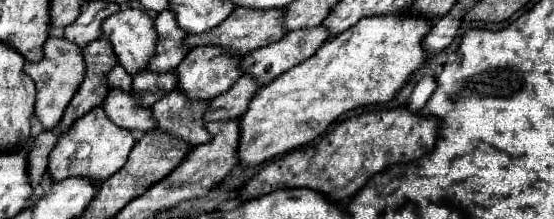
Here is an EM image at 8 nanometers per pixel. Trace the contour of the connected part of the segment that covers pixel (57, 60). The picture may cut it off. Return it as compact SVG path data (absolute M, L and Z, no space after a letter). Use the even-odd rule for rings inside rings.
M47 39L43 47L43 59L39 63L25 63L25 73L35 81L37 87L35 117L41 121L45 129L57 127L67 103L71 101L71 95L75 95L79 83L83 81L83 71L85 71L85 63L83 63L81 47L65 39Z

